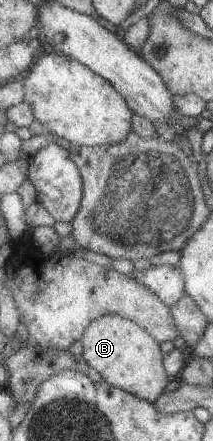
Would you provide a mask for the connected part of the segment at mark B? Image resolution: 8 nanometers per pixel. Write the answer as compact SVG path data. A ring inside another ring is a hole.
M120 314L103 315L94 320L88 326L82 343L82 357L102 375L104 381L139 398L157 402L172 380L164 367L165 353L160 349L160 342L147 329Z

